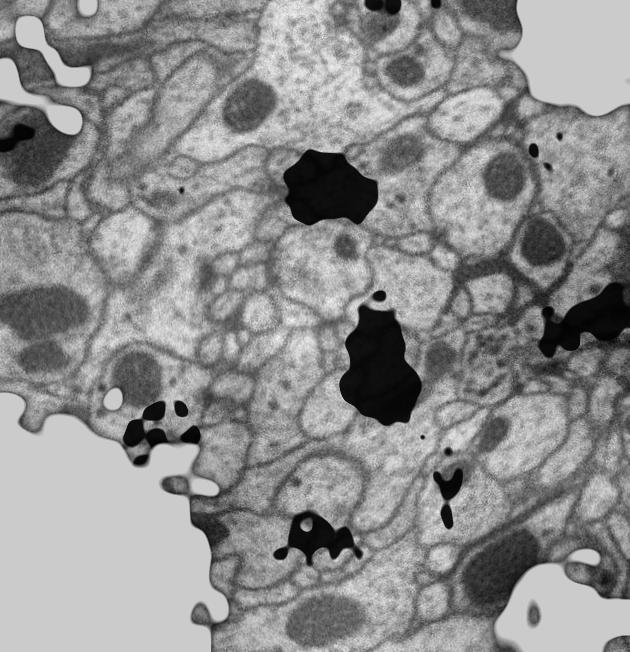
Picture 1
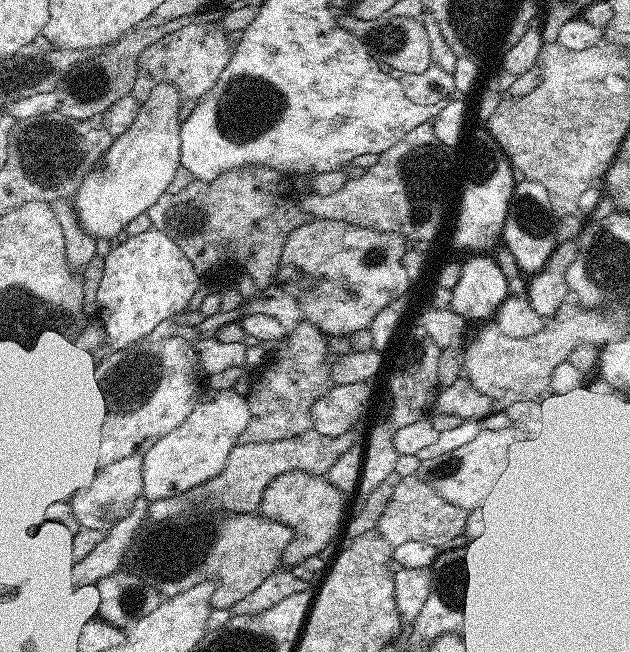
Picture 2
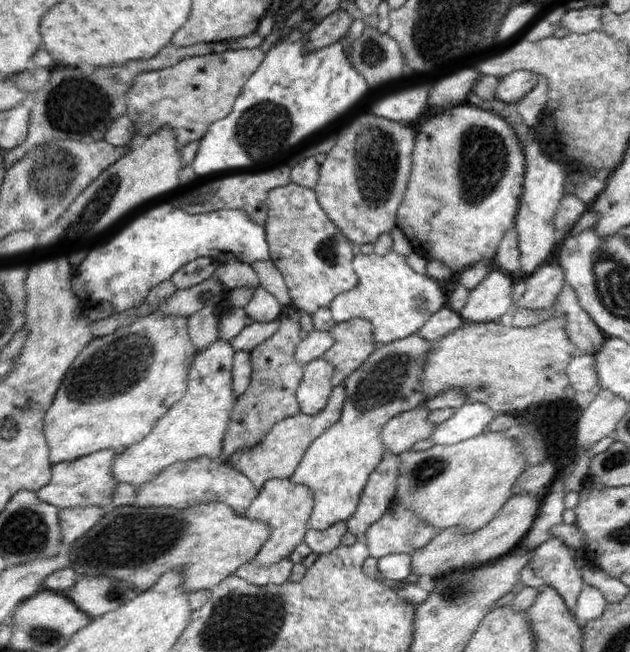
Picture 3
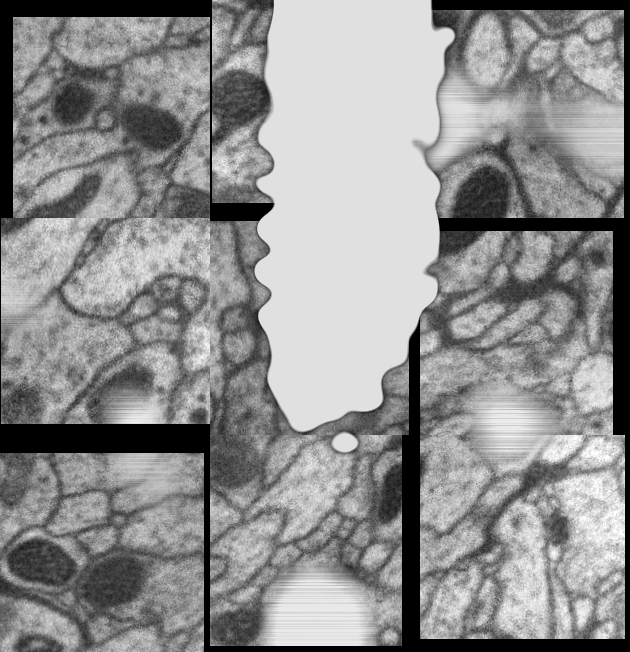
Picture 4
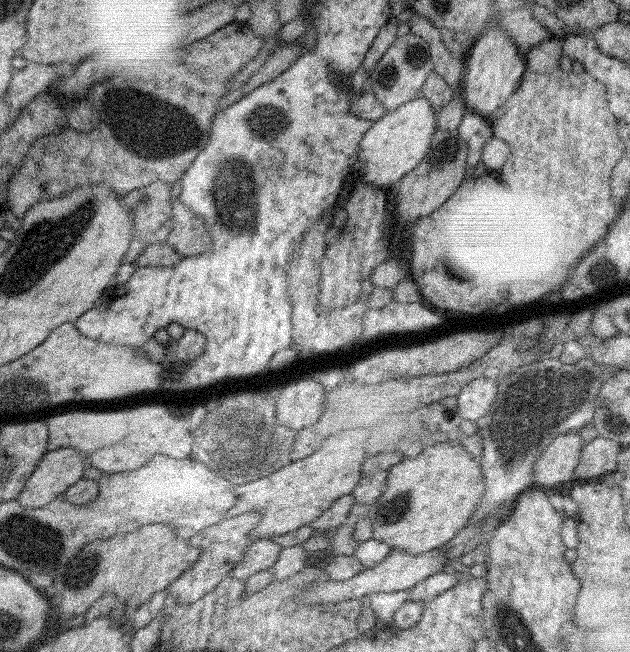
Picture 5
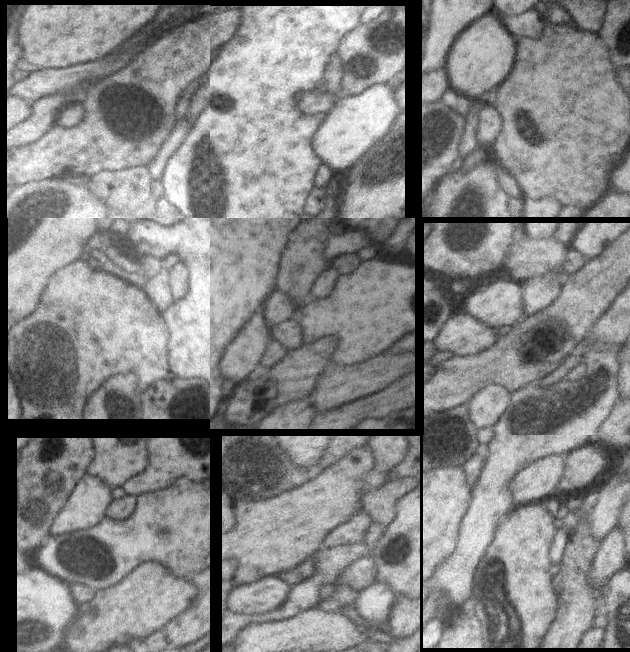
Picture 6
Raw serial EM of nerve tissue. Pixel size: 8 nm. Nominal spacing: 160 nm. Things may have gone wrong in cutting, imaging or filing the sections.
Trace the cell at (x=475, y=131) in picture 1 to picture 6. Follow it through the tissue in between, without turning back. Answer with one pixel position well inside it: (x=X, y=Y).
(x=358, y=122)

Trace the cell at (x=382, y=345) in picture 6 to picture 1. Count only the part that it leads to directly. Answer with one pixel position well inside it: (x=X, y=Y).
(x=410, y=291)

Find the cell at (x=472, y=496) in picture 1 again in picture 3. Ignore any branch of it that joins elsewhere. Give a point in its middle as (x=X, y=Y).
(x=398, y=531)

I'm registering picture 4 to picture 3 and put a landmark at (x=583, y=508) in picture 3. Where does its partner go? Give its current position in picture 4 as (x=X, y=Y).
(x=570, y=494)

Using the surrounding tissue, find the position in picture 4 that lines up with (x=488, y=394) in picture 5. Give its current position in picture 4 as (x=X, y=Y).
(x=463, y=419)

